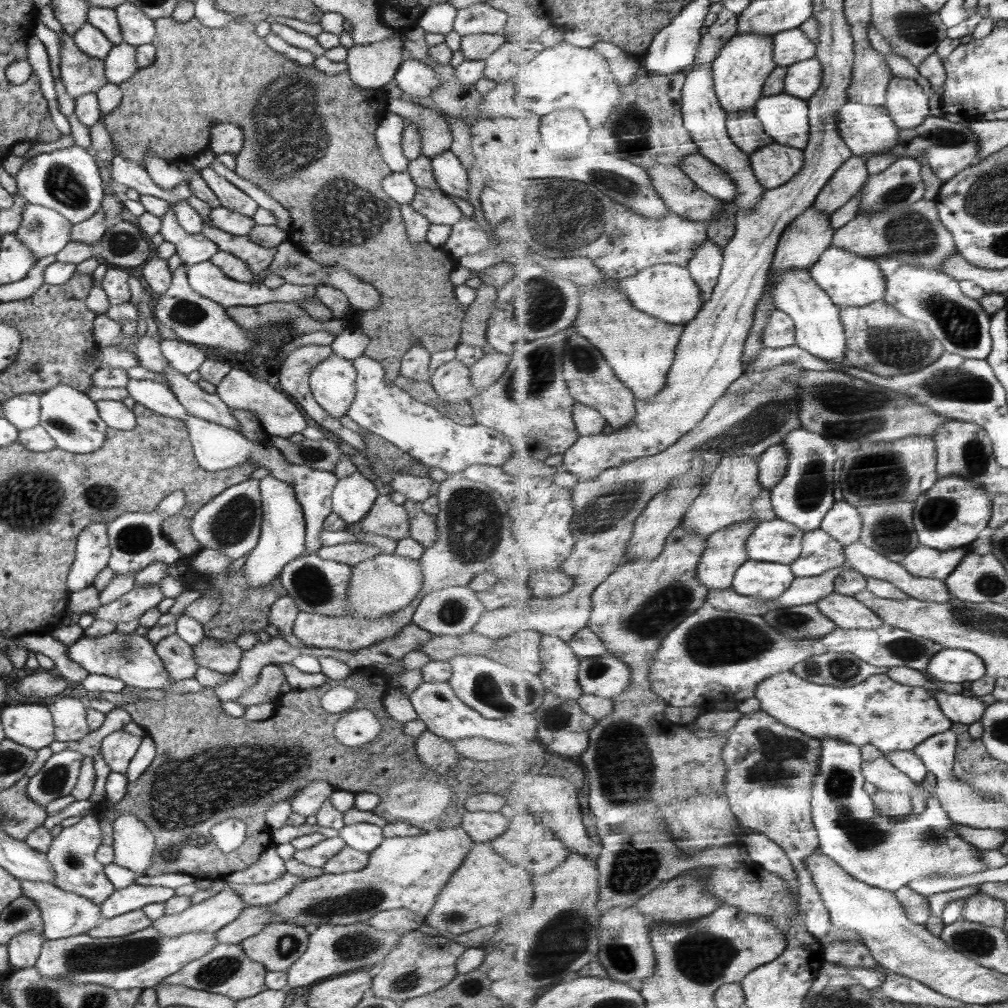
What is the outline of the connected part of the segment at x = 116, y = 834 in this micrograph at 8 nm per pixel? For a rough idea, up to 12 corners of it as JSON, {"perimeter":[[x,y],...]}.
{"perimeter":[[133,813],[112,822],[114,862],[146,875],[155,839]]}

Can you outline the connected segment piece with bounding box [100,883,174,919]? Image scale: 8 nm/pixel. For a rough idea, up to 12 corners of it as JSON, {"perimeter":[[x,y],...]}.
{"perimeter":[[140,886],[115,890],[101,906],[110,918],[152,902],[165,902],[174,890]]}

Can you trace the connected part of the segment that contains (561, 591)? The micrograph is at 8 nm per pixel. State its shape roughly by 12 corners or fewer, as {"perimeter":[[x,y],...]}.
{"perimeter":[[538,571],[529,583],[534,596],[568,594],[577,580],[564,571]]}

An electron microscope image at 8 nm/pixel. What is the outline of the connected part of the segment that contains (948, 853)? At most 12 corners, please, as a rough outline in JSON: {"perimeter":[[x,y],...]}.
{"perimeter":[[821,741],[822,851],[897,894],[990,870],[939,801],[878,814],[862,749]]}

